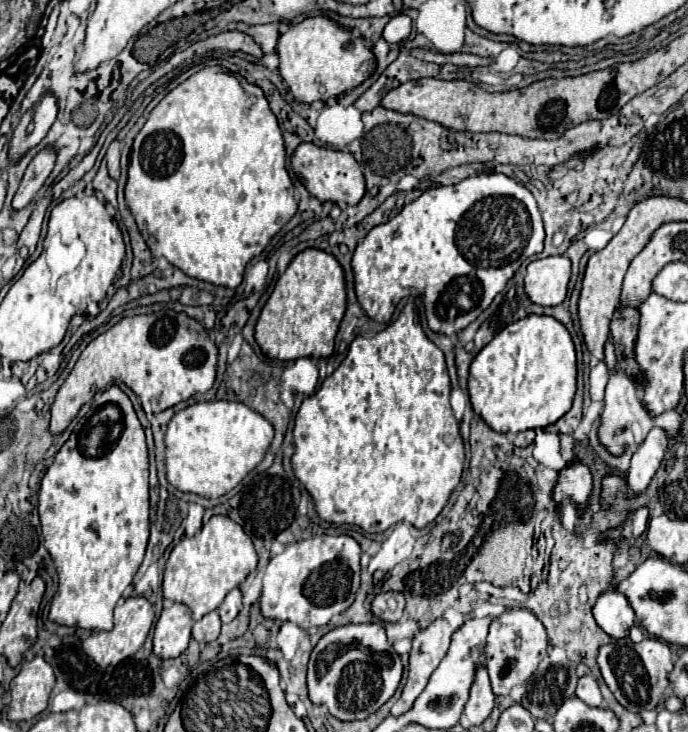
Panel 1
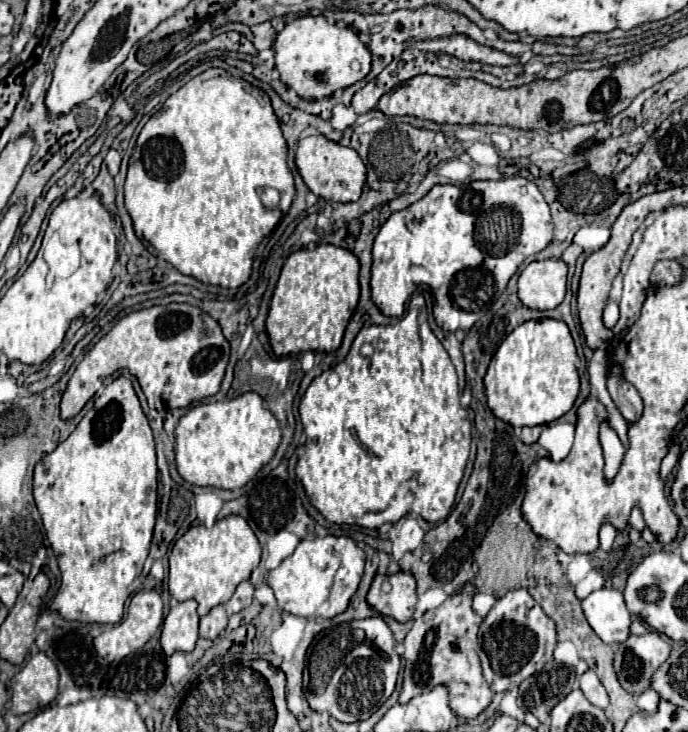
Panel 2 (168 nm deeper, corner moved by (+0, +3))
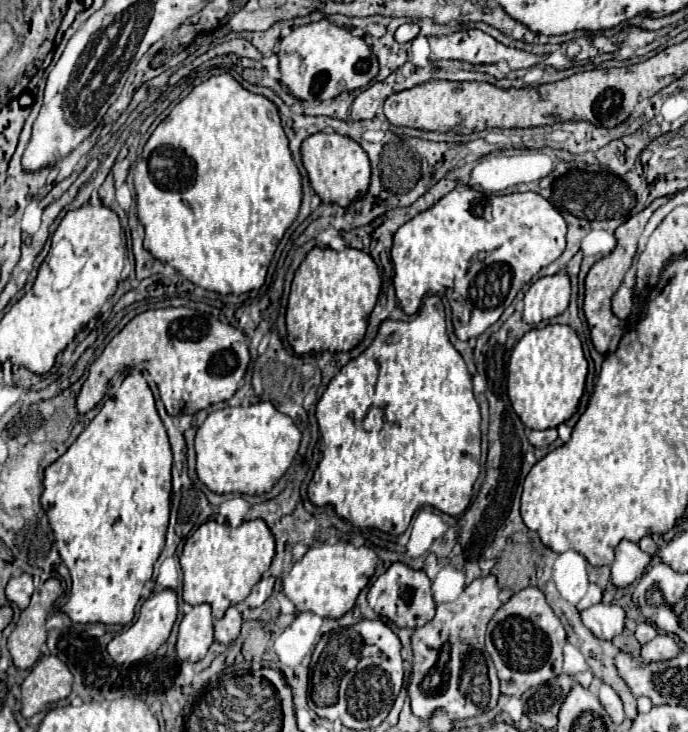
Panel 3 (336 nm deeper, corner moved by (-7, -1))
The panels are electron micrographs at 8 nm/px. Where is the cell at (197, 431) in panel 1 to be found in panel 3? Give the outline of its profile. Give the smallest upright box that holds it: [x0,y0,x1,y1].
[194,402,300,494]

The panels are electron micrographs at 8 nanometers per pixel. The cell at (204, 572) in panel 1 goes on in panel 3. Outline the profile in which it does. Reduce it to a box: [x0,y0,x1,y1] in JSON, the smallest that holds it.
[180,520,274,618]

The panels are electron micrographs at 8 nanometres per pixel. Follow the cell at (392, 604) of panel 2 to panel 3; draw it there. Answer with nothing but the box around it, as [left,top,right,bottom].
[368,562,436,628]

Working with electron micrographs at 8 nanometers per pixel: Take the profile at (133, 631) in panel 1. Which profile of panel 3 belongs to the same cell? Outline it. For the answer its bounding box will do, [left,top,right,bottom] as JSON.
[108,590,178,664]

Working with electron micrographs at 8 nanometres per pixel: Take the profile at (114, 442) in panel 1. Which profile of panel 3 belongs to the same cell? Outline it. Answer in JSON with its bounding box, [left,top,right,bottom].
[40,370,170,624]

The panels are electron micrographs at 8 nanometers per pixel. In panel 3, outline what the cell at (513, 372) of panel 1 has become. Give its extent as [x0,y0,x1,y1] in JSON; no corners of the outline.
[508,324,588,430]

